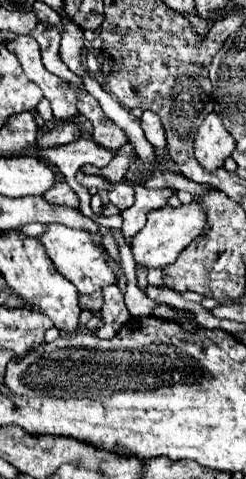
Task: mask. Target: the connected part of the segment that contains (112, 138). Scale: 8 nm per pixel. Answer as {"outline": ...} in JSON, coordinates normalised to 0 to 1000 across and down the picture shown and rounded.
{"outline":[[[346,207],[346,219],[329,219],[329,236],[370,253],[378,261],[378,294],[435,311],[484,311],[500,299],[516,299],[516,282],[500,269],[484,269],[419,232],[402,228],[386,207]]]}

